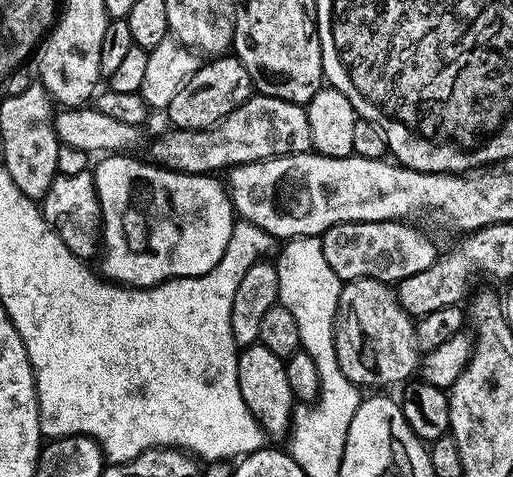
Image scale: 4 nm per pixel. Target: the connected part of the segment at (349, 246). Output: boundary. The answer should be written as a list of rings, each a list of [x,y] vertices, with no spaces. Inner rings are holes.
[[[385,219],[384,221],[372,221],[371,223],[341,223],[335,227],[329,227],[321,236],[324,258],[332,267],[341,281],[352,279],[375,279],[381,283],[397,285],[404,277],[412,277],[412,273],[428,269],[428,265],[434,262],[436,250],[434,243],[422,231],[409,227],[406,221]]]

